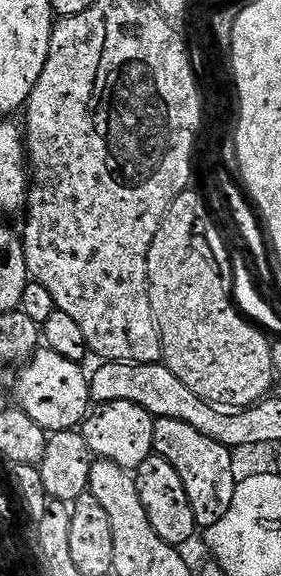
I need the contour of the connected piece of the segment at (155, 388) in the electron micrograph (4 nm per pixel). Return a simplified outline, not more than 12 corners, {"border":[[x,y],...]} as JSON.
{"border":[[105,362],[96,403],[135,402],[176,419],[195,397],[163,362]]}

